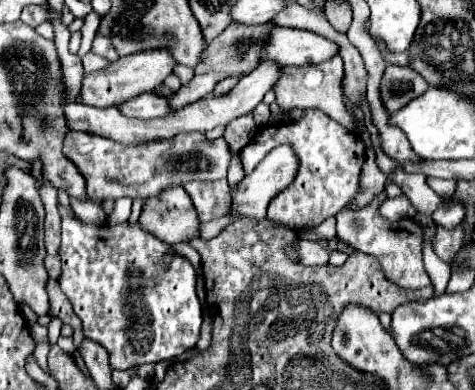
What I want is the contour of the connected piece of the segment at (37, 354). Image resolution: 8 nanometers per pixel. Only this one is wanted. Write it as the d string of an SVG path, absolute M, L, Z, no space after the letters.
M39 343L36 345L35 350L33 352L33 355L39 366L48 374L50 374L47 363L47 356L49 350L50 345L48 343Z

